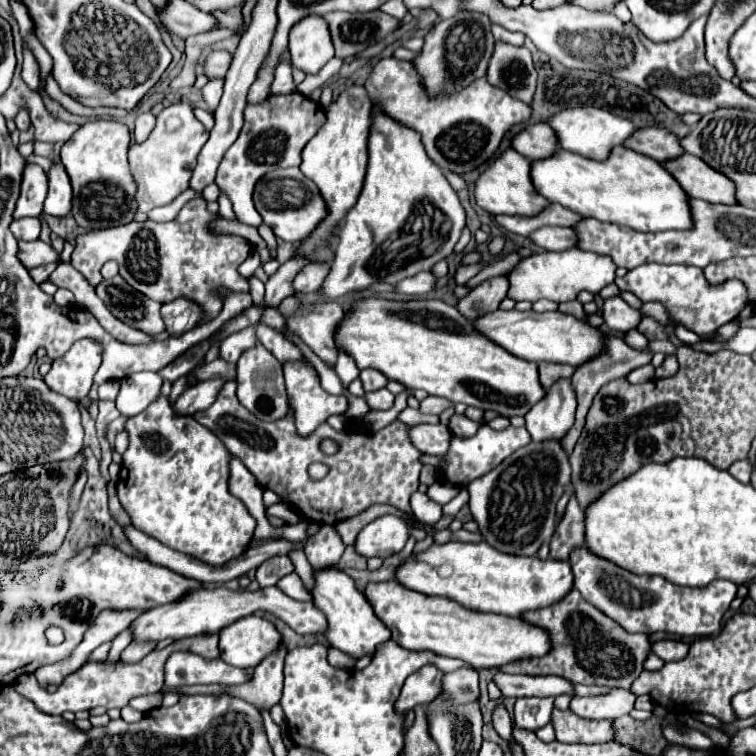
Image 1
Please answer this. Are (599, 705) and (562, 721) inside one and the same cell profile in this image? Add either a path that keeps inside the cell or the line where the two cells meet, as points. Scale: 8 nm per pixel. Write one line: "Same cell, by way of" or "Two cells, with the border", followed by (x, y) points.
Two cells, with the border (569, 709), (571, 710), (571, 713), (575, 714), (575, 717), (580, 717), (586, 719), (587, 721), (613, 721)

